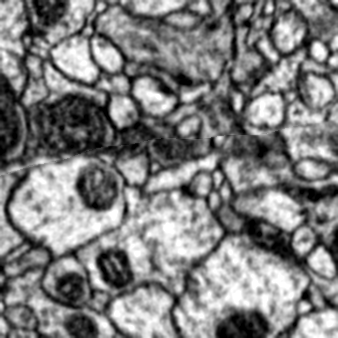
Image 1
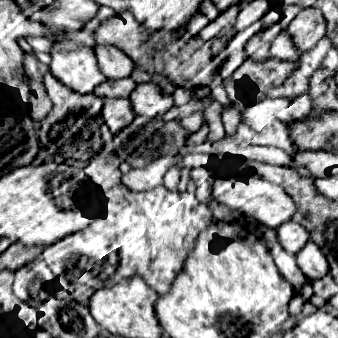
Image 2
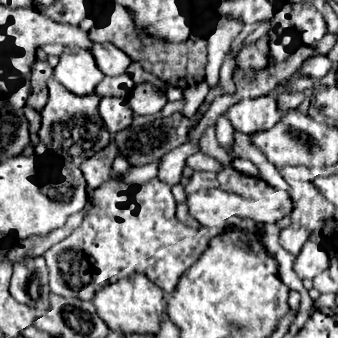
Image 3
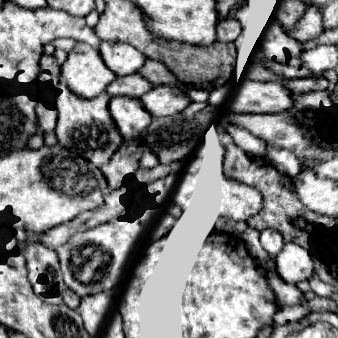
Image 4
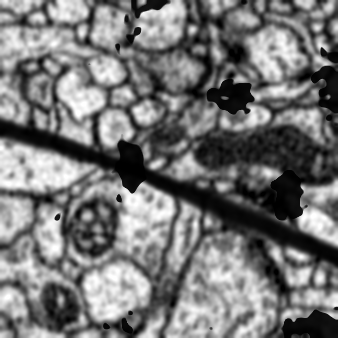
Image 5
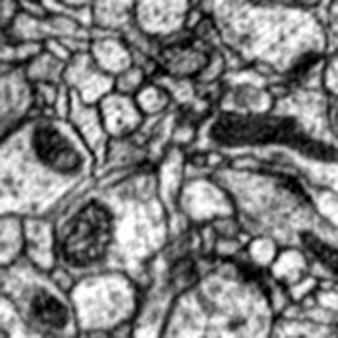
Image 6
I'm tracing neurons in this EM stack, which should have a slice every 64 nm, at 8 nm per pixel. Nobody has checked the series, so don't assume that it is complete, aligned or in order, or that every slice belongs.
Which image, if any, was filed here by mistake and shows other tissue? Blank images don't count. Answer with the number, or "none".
none

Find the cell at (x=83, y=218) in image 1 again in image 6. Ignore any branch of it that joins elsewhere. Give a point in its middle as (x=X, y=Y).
(x=43, y=161)

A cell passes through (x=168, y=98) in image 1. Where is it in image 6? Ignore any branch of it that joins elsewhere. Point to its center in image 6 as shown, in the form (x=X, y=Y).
(x=151, y=99)

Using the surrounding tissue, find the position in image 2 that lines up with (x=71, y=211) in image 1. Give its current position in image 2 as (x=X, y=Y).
(x=39, y=216)

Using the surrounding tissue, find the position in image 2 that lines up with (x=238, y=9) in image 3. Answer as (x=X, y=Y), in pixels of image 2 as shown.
(x=238, y=8)

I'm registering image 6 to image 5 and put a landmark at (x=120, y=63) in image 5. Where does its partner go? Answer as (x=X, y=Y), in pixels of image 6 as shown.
(x=128, y=47)

